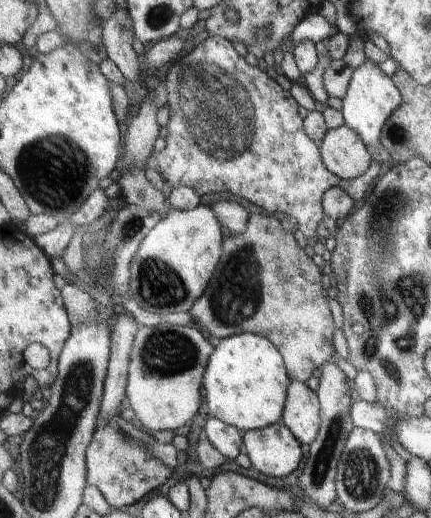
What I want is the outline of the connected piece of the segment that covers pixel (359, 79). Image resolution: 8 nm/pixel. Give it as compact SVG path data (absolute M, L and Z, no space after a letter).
M367 60L355 69L341 103L340 111L344 119L344 126L358 133L367 147L376 147L380 151L380 155L384 155L386 149L382 149L380 135L392 111L395 111L402 103L400 91L394 86L392 79L382 73L378 64Z

